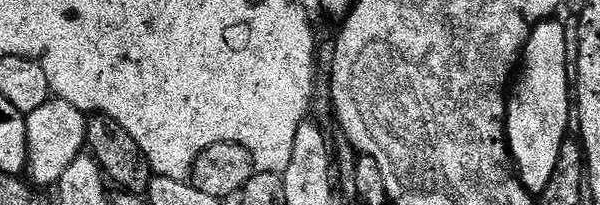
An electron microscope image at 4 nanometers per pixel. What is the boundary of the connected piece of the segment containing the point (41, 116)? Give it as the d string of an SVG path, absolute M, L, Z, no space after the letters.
M52 98L45 102L45 106L26 113L26 118L30 183L35 186L58 185L61 174L65 174L65 170L69 170L73 161L84 155L87 148L88 113L77 110L77 106L69 102Z

